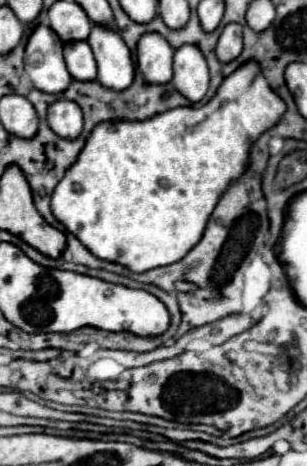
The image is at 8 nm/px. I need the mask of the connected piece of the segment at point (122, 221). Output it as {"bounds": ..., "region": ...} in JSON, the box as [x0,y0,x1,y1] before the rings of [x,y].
{"bounds":[52,61,286,273],"region":[[[254,61],[244,63],[242,67],[238,67],[230,77],[226,77],[222,81],[222,85],[218,87],[216,95],[202,107],[180,107],[180,109],[172,109],[168,113],[160,113],[152,119],[146,121],[134,121],[134,123],[126,123],[126,121],[118,121],[114,123],[114,127],[100,127],[96,125],[94,131],[90,133],[82,153],[78,155],[76,163],[66,171],[64,179],[56,185],[54,193],[52,193],[52,213],[54,217],[72,233],[78,237],[78,241],[96,257],[104,259],[104,261],[112,261],[112,263],[120,263],[122,267],[134,271],[134,273],[144,273],[148,269],[156,269],[156,267],[164,267],[164,265],[172,265],[176,261],[180,261],[204,235],[206,223],[216,207],[216,203],[220,201],[222,193],[236,183],[248,169],[248,157],[250,157],[250,147],[256,143],[256,139],[272,129],[274,125],[278,125],[278,121],[282,119],[282,115],[286,113],[286,103],[268,87],[260,67]]]}

